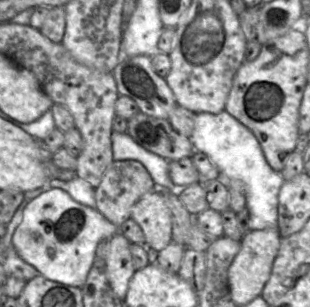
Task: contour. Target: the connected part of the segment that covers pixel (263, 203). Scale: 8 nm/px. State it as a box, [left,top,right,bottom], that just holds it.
[189,110,285,230]

